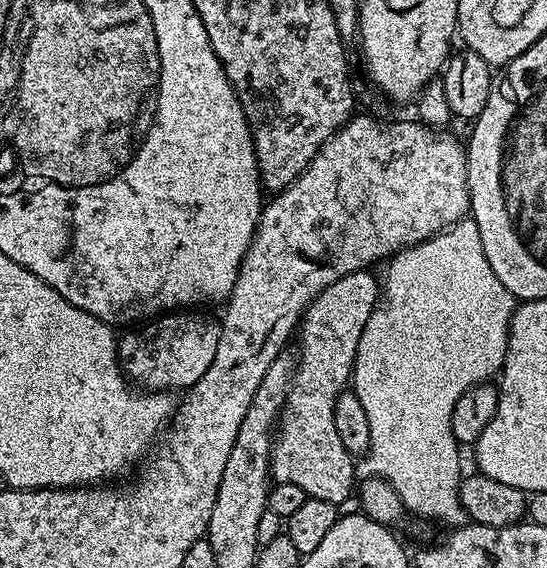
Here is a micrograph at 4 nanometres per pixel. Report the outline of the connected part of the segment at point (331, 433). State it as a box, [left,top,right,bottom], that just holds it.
[269,269,383,507]

